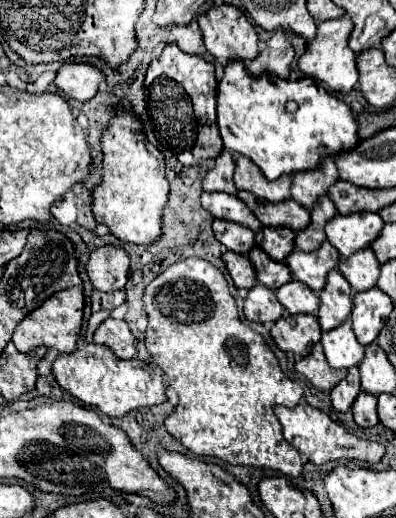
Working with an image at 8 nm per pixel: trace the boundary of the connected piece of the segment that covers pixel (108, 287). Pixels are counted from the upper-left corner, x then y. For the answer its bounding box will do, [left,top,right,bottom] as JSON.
[86,247,130,293]

